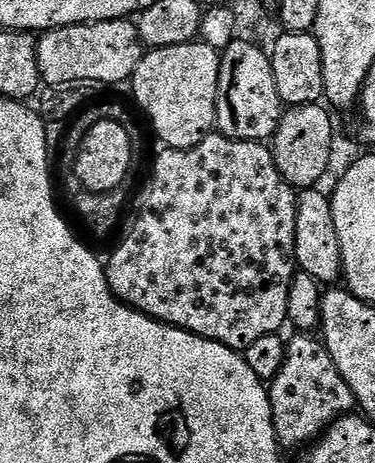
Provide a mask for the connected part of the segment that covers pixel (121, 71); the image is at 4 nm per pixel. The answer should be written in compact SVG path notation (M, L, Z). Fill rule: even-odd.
M132 18L60 27L44 32L37 41L39 73L46 87L68 88L77 85L73 83L128 84L142 54L141 35Z

